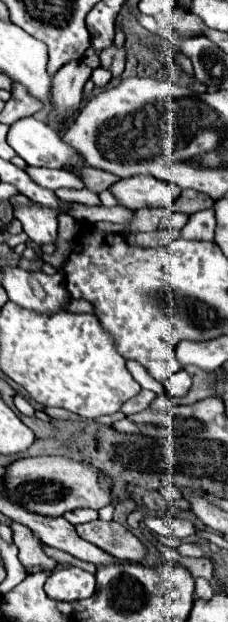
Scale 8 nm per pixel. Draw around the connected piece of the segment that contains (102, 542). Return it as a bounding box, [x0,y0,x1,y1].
[75,521,147,561]

